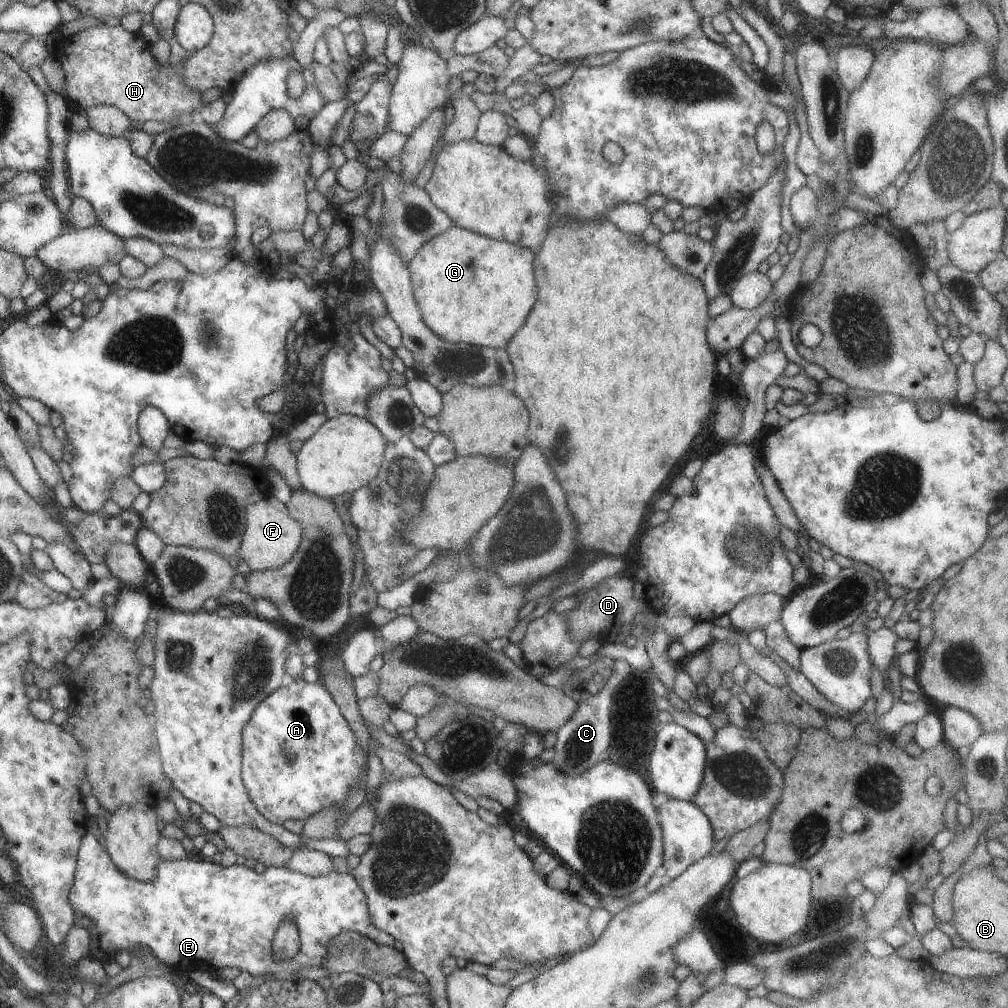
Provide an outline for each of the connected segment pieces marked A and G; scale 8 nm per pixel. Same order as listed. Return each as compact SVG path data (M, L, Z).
M301 678L293 681L287 679L255 706L241 728L241 782L257 813L279 826L287 820L305 821L323 806L343 802L347 790L357 784L366 759L367 755L357 746L355 736L351 734L331 696L317 681L308 684Z
M451 226L426 241L409 260L412 296L420 318L432 334L451 343L481 348L504 349L509 336L525 322L535 302L535 251L506 241L491 239L469 230Z

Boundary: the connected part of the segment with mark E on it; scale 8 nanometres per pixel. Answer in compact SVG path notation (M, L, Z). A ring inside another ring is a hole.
M89 831L81 837L76 857L77 868L73 874L68 901L75 914L86 916L90 920L87 930L91 944L87 957L106 958L106 961L111 961L117 951L126 950L130 954L132 947L139 944L172 972L184 974L190 970L203 969L215 974L217 969L239 968L251 974L251 977L267 974L272 983L276 983L290 980L293 972L301 966L319 967L327 944L342 931L367 936L369 940L382 946L396 946L396 941L389 934L374 928L369 922L363 890L349 873L337 874L332 871L309 877L281 867L267 867L264 872L257 874L255 870L243 865L223 867L206 859L192 860L183 857L167 860L158 857L153 876L147 882L139 882L125 876L113 866L105 848ZM285 916L289 916L297 927L299 950L289 960L273 961L273 936Z

